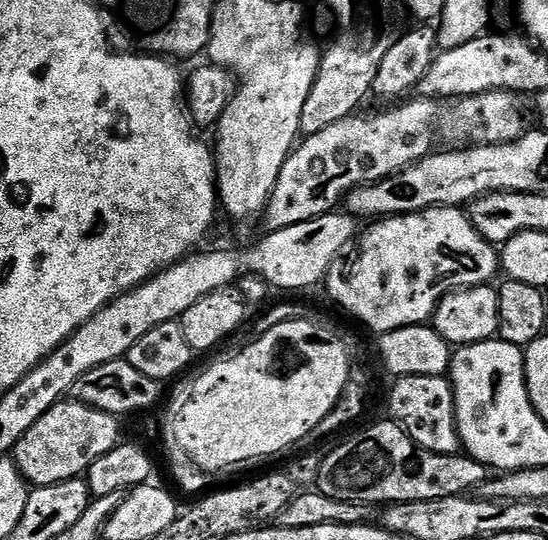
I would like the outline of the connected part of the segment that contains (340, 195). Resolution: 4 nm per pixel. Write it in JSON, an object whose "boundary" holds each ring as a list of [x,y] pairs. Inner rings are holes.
{"boundary":[[[495,89],[489,93],[479,93],[476,97],[462,97],[453,100],[451,103],[445,103],[440,99],[433,99],[430,97],[417,96],[416,101],[413,99],[405,100],[397,109],[388,109],[385,113],[364,113],[361,112],[359,115],[353,115],[347,117],[346,119],[338,119],[338,123],[334,123],[330,127],[326,127],[326,131],[318,131],[314,135],[309,137],[304,137],[303,140],[299,142],[293,148],[291,155],[286,159],[286,163],[282,167],[282,171],[278,175],[278,183],[274,187],[274,191],[270,195],[270,199],[264,207],[264,212],[262,214],[262,222],[264,221],[264,229],[269,233],[278,231],[279,229],[285,229],[286,227],[294,227],[298,223],[306,223],[310,219],[315,217],[321,217],[327,213],[333,212],[343,202],[344,198],[348,196],[348,192],[351,189],[357,189],[359,185],[369,185],[375,181],[381,181],[384,177],[389,177],[394,175],[398,171],[402,171],[407,165],[413,165],[415,161],[422,160],[423,157],[428,156],[429,153],[433,152],[434,146],[432,145],[436,141],[436,132],[441,129],[444,132],[444,137],[449,142],[447,143],[452,147],[471,147],[474,145],[505,145],[511,141],[517,141],[522,134],[526,132],[529,128],[528,117],[524,114],[524,101],[525,98],[518,93],[508,93],[504,89]]]}

